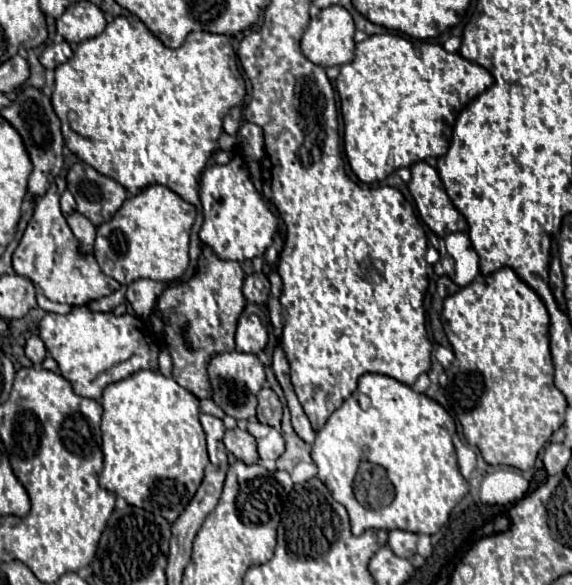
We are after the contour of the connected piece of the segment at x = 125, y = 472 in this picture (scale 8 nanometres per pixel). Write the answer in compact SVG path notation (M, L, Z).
M139 370L125 380L109 384L103 390L103 472L99 474L99 486L125 498L127 504L161 514L167 522L175 522L195 496L203 470L209 464L205 432L199 422L199 400L173 378L153 370Z

